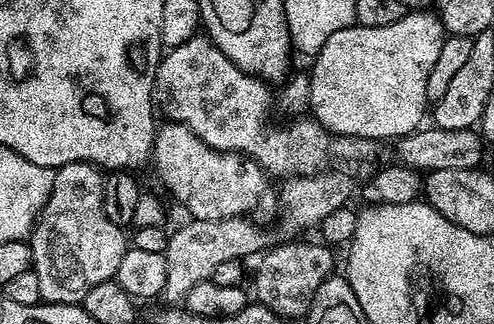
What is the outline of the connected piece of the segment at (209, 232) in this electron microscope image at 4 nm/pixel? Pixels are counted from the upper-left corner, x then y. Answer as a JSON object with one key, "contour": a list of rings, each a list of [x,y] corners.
{"contour":[[[242,217],[240,219],[220,219],[219,221],[203,221],[193,219],[185,223],[177,232],[169,235],[169,244],[164,253],[167,261],[167,285],[163,292],[166,304],[180,304],[203,281],[212,279],[215,265],[222,261],[239,259],[248,260],[248,255],[256,256],[264,252],[267,247],[265,243],[265,231],[252,223],[252,218]]]}

